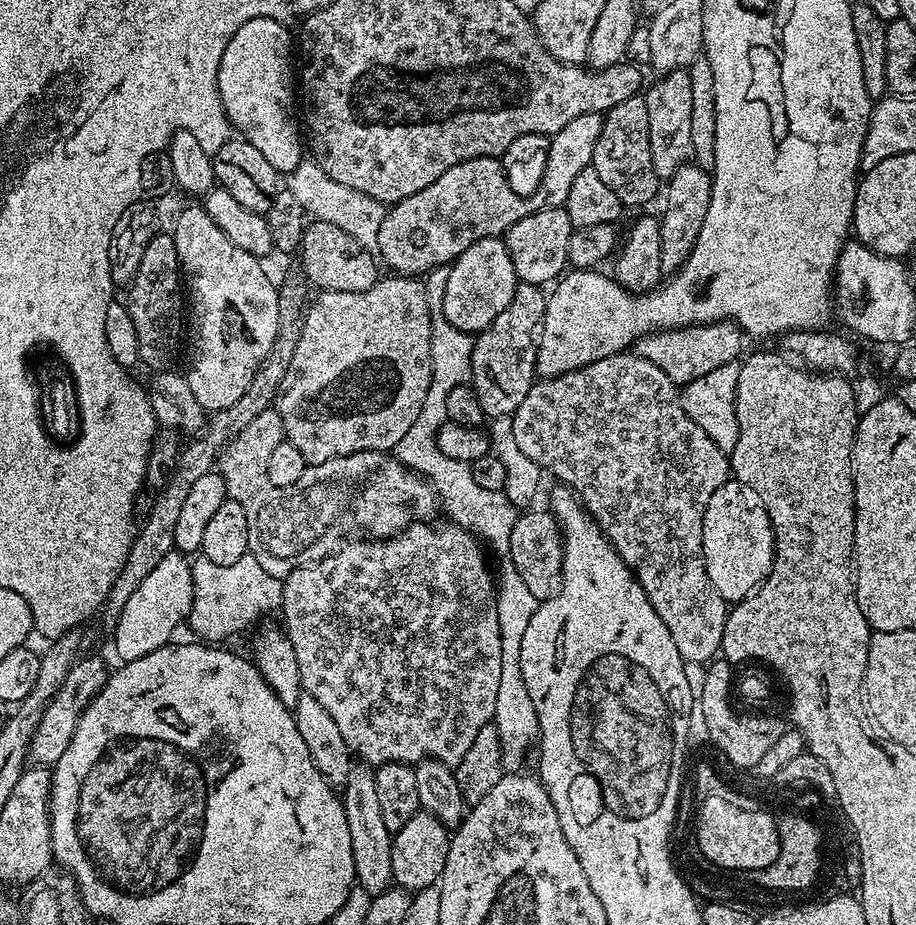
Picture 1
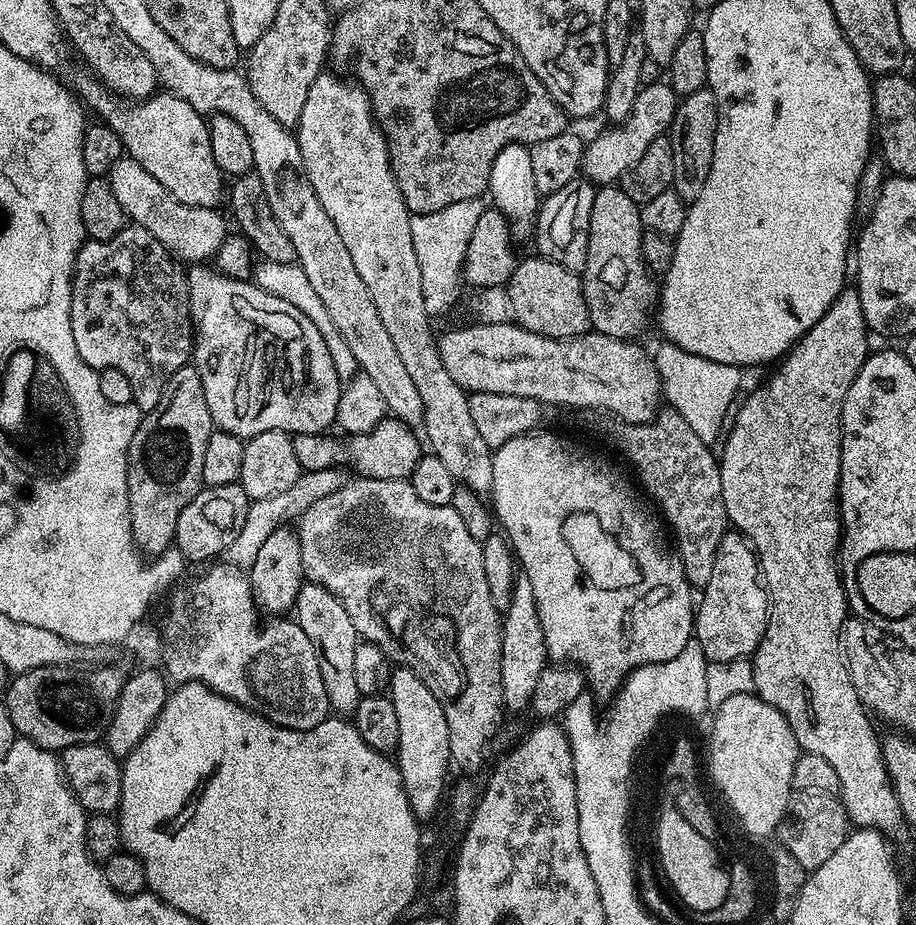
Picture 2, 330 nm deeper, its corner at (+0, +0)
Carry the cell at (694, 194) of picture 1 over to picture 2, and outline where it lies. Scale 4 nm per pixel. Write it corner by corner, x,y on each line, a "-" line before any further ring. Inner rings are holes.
704,87
694,90
694,94
683,97
677,103
672,119
670,139
674,146
674,182
672,188
685,202
691,202
702,194
706,178
710,178
712,159
714,158
714,138
718,130
718,102
712,89

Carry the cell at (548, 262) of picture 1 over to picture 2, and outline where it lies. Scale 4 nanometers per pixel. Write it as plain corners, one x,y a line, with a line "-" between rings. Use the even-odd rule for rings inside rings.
587,178
566,182
562,190
543,197
534,229
535,251
545,260
553,260
566,270
580,274
586,266
588,239
590,238
590,210
594,210
597,185

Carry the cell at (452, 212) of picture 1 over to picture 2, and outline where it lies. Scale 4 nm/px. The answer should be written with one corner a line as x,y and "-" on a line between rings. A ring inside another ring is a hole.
645,83
640,91
635,93
635,98
634,110
624,119
623,124
608,126
605,132
600,132
593,140
587,141
582,172
597,186
615,185
628,173
630,166
634,166
634,162
638,162
638,158
646,154
650,142
654,142
654,138
665,135
671,129
678,103
676,91
672,89
671,84

